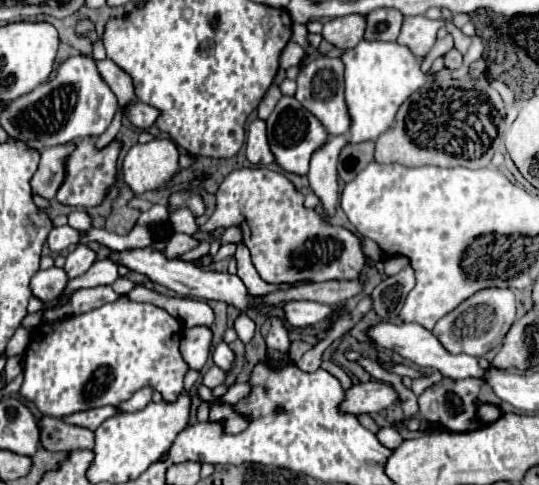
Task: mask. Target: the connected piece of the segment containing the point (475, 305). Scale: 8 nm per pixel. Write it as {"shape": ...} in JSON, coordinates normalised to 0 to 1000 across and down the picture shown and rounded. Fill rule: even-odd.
{"shape":[[[898,594],[861,619],[850,635],[827,647],[809,672],[805,693],[820,705],[820,713],[839,730],[872,730],[872,734],[898,734],[909,722],[928,718],[942,676],[957,660],[957,614],[946,594]]]}

